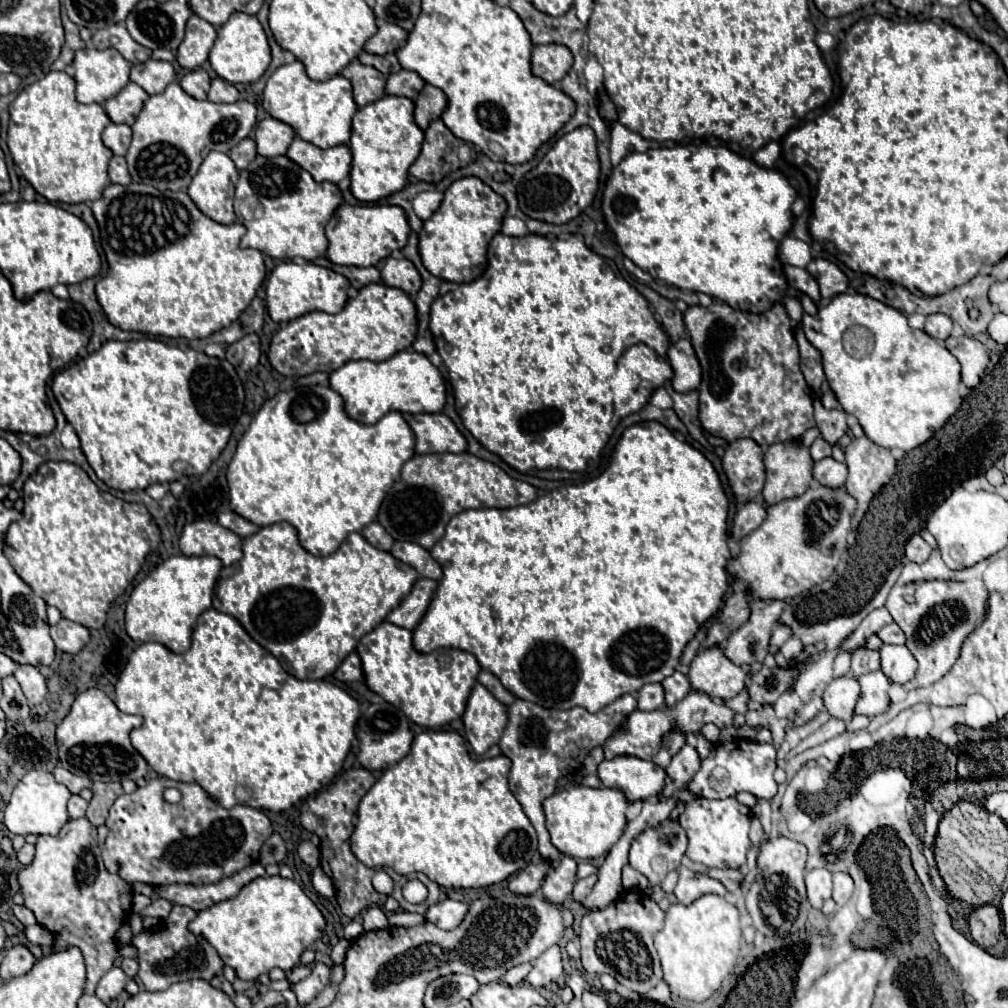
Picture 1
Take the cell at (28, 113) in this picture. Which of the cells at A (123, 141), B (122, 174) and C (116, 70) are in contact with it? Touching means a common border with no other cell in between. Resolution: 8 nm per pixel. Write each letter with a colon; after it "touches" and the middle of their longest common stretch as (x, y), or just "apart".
A: touches (102, 139)
B: touches (107, 169)
C: touches (83, 102)

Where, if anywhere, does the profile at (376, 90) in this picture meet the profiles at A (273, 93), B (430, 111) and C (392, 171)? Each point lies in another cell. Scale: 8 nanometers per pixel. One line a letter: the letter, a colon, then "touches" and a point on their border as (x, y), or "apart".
A: touches (352, 88)
B: apart
C: touches (371, 102)

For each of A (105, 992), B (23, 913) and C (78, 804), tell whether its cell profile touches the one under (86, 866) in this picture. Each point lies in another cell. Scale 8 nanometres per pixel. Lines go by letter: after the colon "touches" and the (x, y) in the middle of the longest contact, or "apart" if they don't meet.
A: touches (100, 979)
B: touches (32, 912)
C: touches (77, 818)

